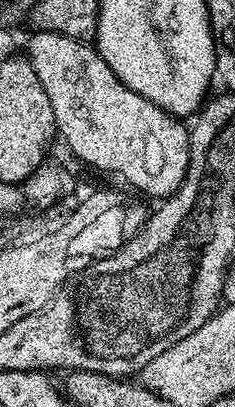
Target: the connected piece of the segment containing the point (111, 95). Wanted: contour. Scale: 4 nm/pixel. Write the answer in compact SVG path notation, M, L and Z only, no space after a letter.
M35 31L32 36L32 39L27 43L27 47L30 51L28 52L29 58L49 97L49 101L53 105L53 117L55 118L58 134L61 136L61 139L63 135L64 141L67 142L68 149L71 150L81 162L88 163L89 166L96 167L99 171L112 171L113 174L120 175L121 178L127 179L131 182L128 184L130 184L134 190L142 192L144 196L174 196L176 194L175 190L177 190L179 186L181 188L184 186L186 174L190 168L190 158L185 156L190 154L191 151L191 136L188 128L186 126L183 128L182 125L184 124L180 122L178 118L159 107L153 100L147 100L144 96L134 92L133 89L127 88L126 85L114 75L113 71L109 69L109 65L105 65L105 61L99 56L98 51L95 50L90 42L73 35L58 35L52 31Z

